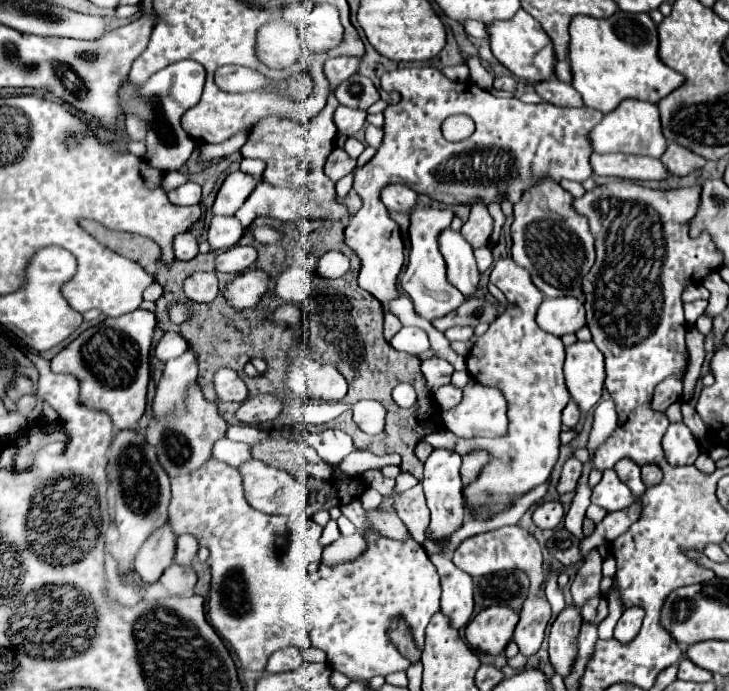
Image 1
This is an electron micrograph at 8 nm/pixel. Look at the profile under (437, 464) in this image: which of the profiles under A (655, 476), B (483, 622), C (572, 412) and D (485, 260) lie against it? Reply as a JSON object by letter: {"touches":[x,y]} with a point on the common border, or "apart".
{"A":"apart","B":"apart","C":"apart","D":"apart"}

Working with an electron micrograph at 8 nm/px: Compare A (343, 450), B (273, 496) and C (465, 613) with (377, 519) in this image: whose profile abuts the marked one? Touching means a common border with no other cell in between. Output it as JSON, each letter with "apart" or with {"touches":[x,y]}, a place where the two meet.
{"A":"apart","B":"apart","C":"apart"}

